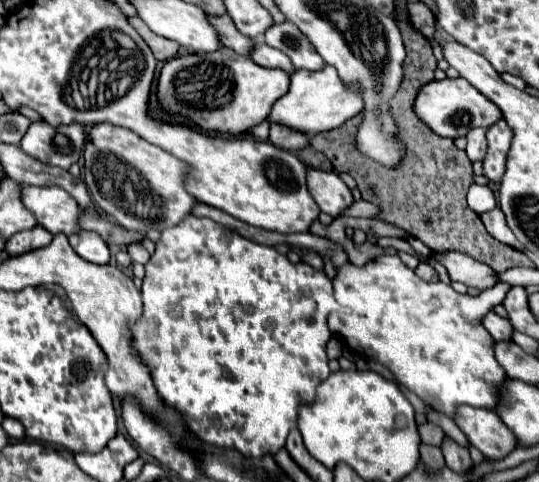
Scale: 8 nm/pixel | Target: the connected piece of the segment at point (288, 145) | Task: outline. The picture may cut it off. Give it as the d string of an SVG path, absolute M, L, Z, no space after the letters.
M273 123L271 125L271 135L269 135L269 141L285 151L297 151L297 149L303 149L309 145L309 137L305 133L299 133L299 131L293 131L289 127L283 127L283 125L277 125Z

